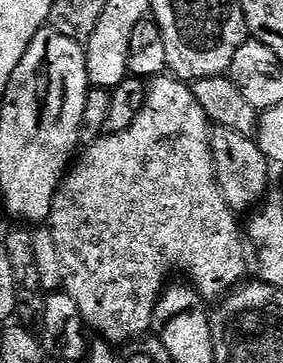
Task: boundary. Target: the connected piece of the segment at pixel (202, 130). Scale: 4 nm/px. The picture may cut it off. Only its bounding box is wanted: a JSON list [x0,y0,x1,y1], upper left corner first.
[48,76,248,344]

